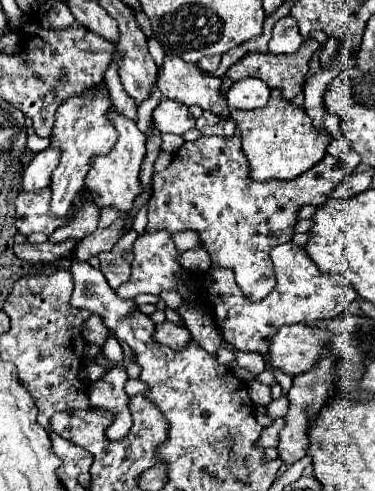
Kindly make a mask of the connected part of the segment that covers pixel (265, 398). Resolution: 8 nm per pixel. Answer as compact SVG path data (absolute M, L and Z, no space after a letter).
M253 381L249 385L249 397L251 397L251 401L255 401L255 405L263 405L263 407L267 407L273 401L271 399L271 387L261 383L261 381Z

